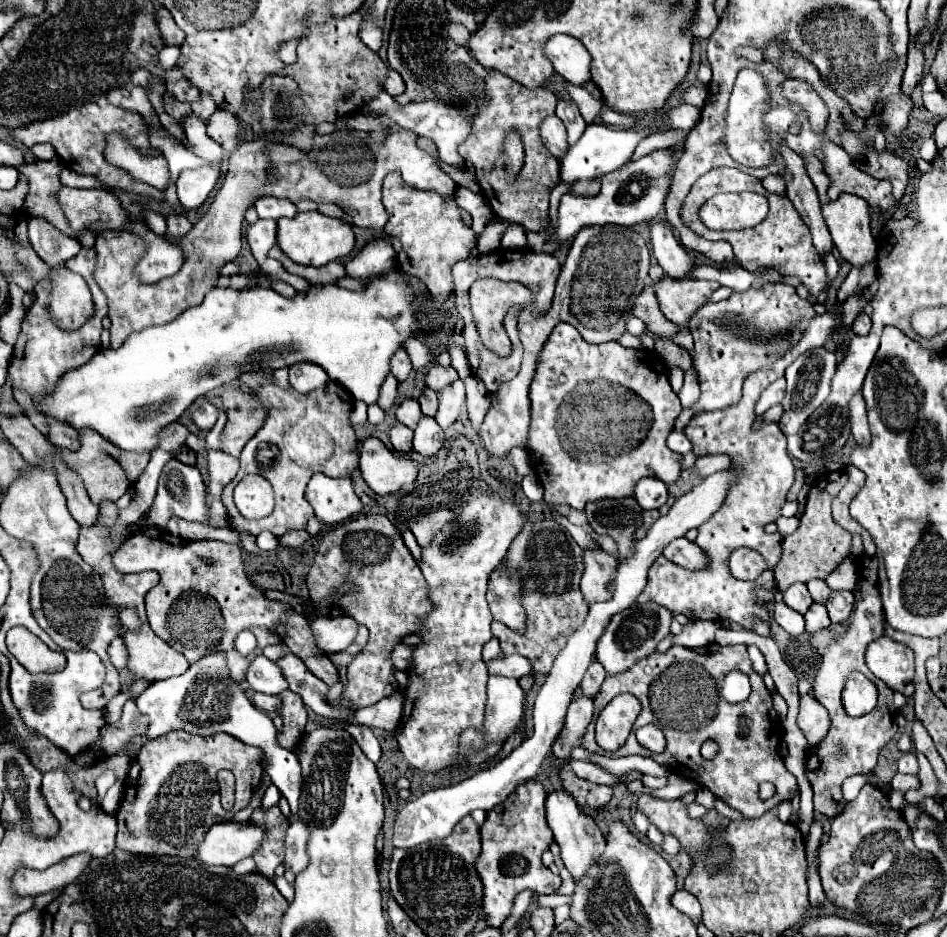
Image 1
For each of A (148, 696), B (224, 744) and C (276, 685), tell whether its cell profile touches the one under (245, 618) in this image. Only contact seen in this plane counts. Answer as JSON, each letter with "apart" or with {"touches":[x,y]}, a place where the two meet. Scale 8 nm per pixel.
{"A":{"touches":[226,662]},"B":"apart","C":{"touches":[250,665]}}

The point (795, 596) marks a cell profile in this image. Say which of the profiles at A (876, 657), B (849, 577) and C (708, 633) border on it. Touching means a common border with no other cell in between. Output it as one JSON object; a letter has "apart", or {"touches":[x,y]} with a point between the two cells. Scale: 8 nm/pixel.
{"A":"apart","B":"apart","C":"apart"}

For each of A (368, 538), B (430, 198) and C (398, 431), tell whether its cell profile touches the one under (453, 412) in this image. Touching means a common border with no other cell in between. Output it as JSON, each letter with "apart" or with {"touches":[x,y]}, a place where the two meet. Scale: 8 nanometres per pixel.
{"A":"apart","B":"apart","C":"apart"}

